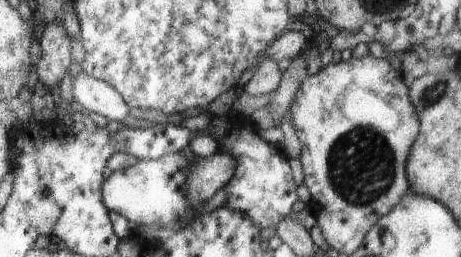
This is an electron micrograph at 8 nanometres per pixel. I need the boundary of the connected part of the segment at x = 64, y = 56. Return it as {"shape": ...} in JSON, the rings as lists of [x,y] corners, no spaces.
{"shape":[[[43,22],[39,30],[39,44],[42,57],[38,63],[37,74],[40,82],[54,84],[64,76],[70,64],[70,40],[58,23]]]}

